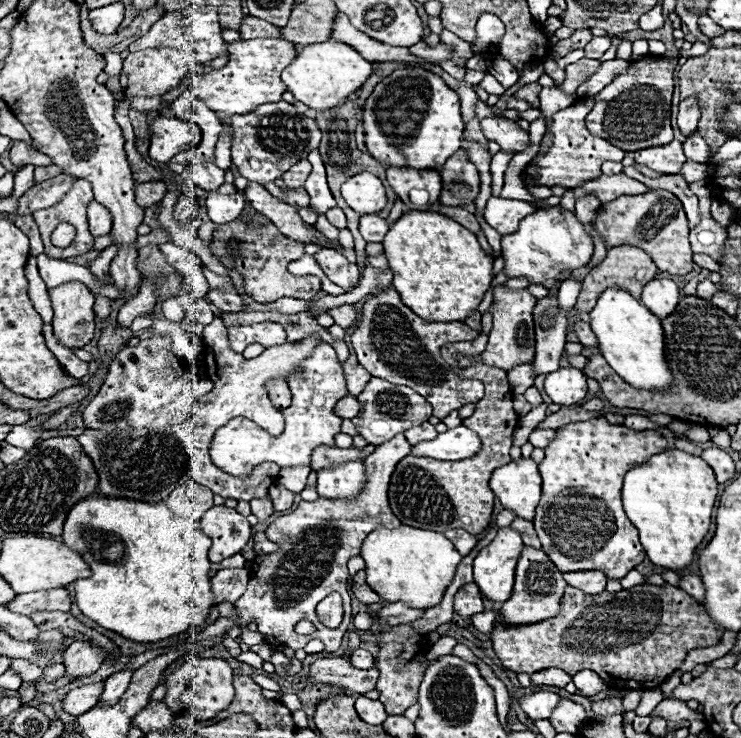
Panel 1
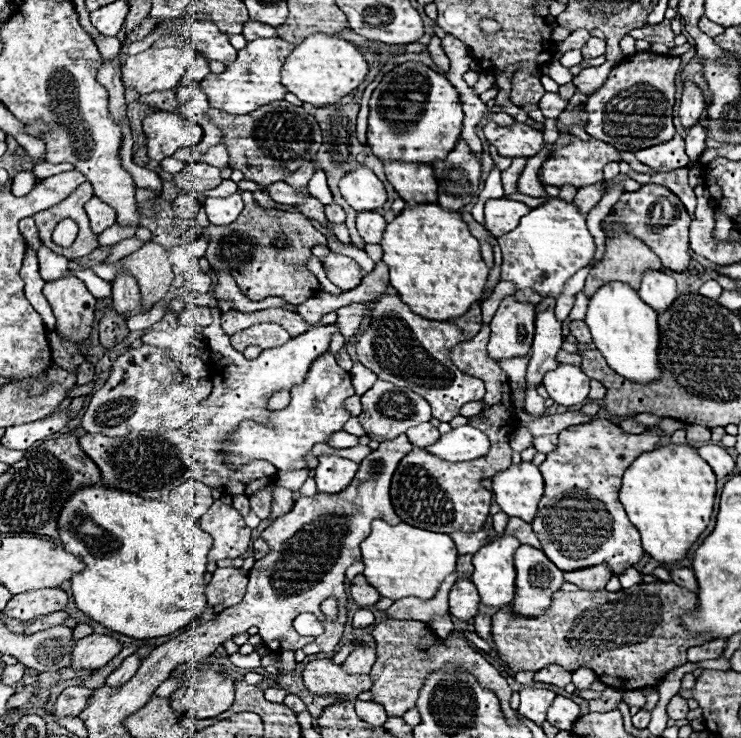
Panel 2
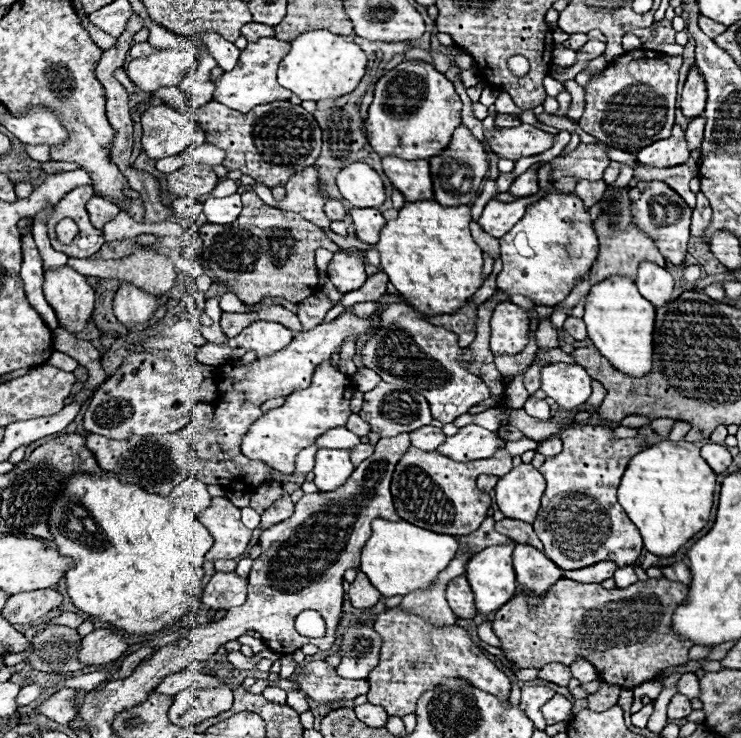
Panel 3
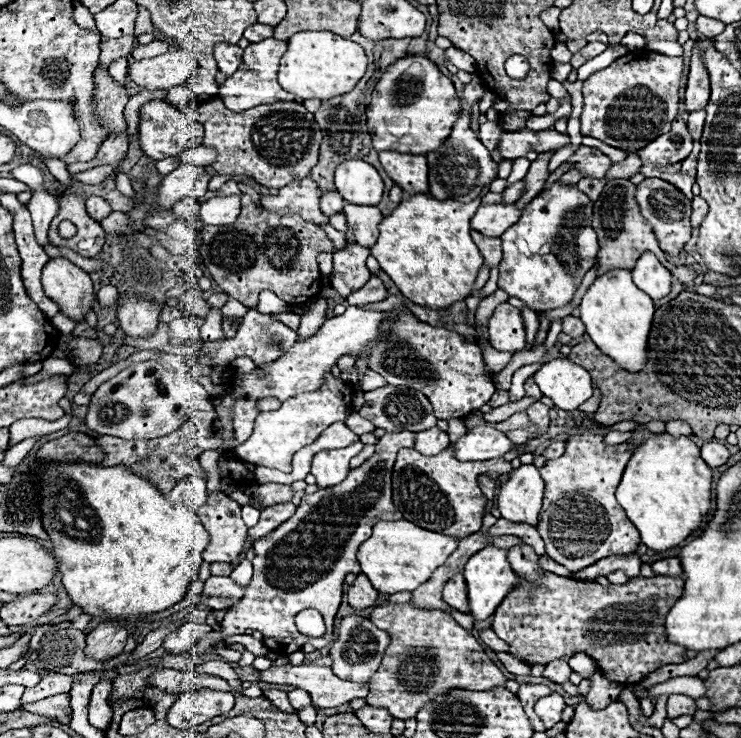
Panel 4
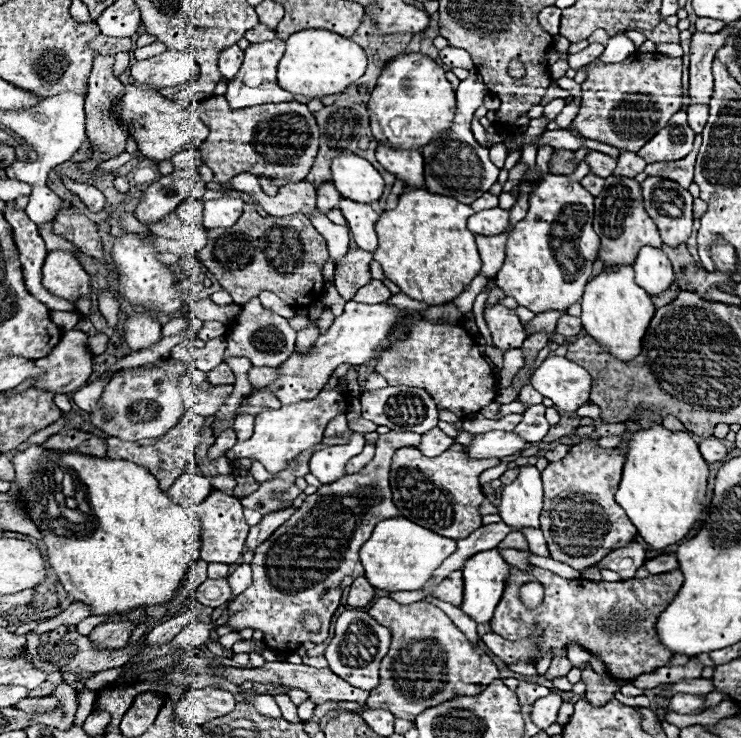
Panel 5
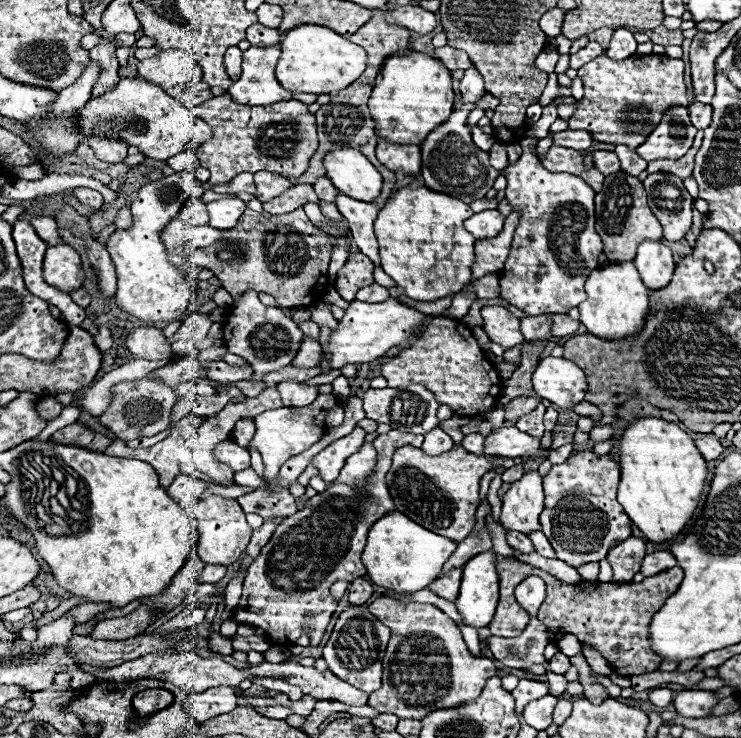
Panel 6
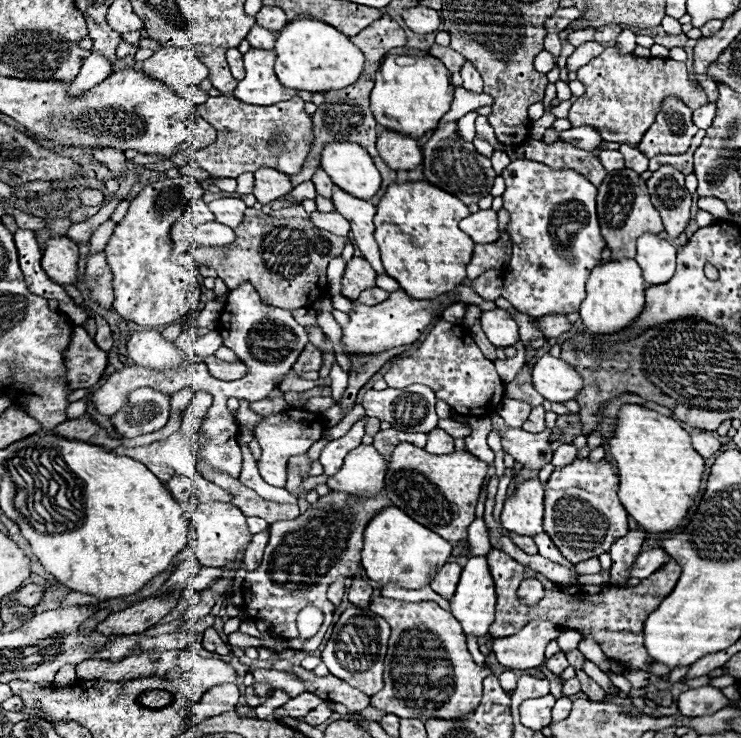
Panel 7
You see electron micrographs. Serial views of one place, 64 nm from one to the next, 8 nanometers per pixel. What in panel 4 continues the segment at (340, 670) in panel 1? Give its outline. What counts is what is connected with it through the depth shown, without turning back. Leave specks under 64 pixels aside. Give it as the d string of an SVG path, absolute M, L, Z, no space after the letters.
M272 664L268 670L258 674L260 682L266 684L288 684L300 690L306 690L318 708L336 708L342 702L350 702L354 698L366 698L368 688L340 680L332 674L328 666L314 666L314 664Z

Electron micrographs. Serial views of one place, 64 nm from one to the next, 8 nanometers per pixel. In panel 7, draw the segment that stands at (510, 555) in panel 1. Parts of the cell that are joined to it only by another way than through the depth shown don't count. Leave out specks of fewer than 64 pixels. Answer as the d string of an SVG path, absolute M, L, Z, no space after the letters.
M484 556L468 558L468 562L466 562L466 566L462 570L460 582L456 586L456 592L448 602L450 602L450 610L452 610L454 618L462 624L462 630L464 630L466 636L480 638L480 636L488 634L488 626L494 620L496 592L494 592L494 580L490 576L490 570L488 570L488 564L486 564Z

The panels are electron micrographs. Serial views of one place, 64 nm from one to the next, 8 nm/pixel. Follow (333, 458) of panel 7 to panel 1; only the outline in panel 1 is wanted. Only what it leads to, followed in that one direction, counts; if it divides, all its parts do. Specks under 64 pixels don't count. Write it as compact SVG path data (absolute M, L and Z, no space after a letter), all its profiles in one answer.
M342 462L330 468L318 470L316 490L326 498L352 498L364 486L362 462Z

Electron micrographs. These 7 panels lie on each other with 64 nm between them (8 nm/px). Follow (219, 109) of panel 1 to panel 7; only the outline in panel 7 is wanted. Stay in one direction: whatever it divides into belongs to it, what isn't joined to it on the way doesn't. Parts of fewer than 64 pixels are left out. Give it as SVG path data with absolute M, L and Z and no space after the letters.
M256 48L244 54L246 78L240 80L234 90L234 96L238 100L254 106L272 106L300 94L296 90L284 88L278 82L276 74L272 72L274 56L276 54L272 50L256 50Z

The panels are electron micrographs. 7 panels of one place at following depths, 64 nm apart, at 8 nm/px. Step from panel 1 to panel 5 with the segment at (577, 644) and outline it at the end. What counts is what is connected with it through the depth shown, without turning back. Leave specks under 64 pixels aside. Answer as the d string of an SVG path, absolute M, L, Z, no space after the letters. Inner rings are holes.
M510 566L504 594L496 606L490 626L494 634L506 640L520 640L526 638L530 628L536 624L540 626L542 634L542 654L552 648L552 656L566 656L566 644L576 642L584 650L596 654L606 664L612 678L634 680L640 674L648 674L666 666L674 656L658 642L654 624L678 594L682 582L684 576L680 570L648 576L644 580L632 578L624 582L580 582L564 580L536 566L532 566L528 572ZM532 578L544 584L544 602L534 610L526 610L518 598L518 588Z

